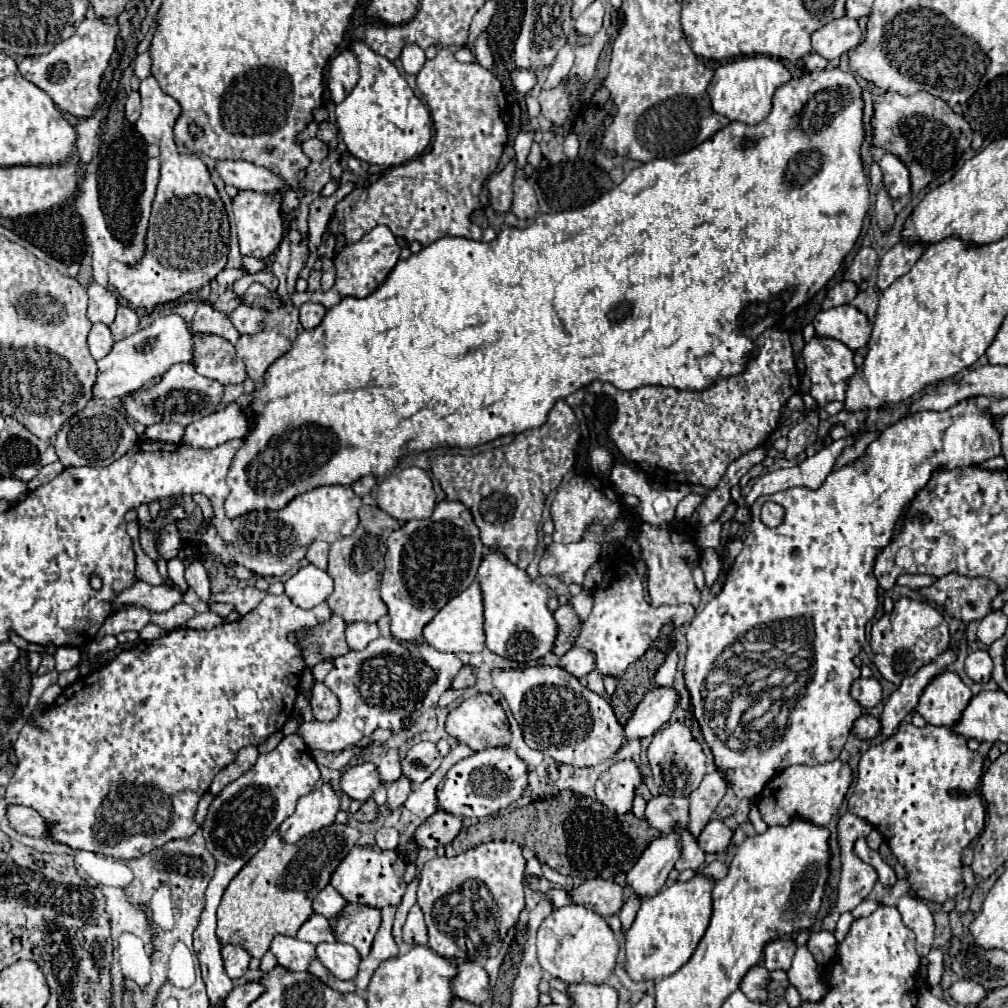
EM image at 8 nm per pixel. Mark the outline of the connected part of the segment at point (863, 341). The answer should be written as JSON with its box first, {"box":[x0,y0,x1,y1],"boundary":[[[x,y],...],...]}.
{"box":[813,305,871,351],"boundary":[[[851,305],[819,311],[813,319],[813,327],[817,337],[831,337],[843,341],[851,351],[865,347],[871,335],[871,325],[867,317]]]}

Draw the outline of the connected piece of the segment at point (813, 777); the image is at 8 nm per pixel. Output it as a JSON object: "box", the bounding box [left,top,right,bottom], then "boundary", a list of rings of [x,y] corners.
{"box":[759,759,853,827],"boundary":[[[833,759],[829,763],[813,767],[793,765],[777,773],[769,781],[769,785],[765,785],[759,799],[759,809],[767,825],[787,825],[793,813],[801,813],[801,817],[809,817],[809,821],[827,827],[829,821],[837,815],[851,787],[851,781],[853,781],[853,769],[849,767],[849,763],[843,763],[841,759]]]}

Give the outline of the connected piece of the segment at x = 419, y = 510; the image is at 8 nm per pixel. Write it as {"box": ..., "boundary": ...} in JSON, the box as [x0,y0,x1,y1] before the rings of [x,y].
{"box":[377,467,435,523],"boundary":[[[407,467],[379,485],[377,505],[401,523],[431,517],[435,507],[433,483],[423,469]]]}

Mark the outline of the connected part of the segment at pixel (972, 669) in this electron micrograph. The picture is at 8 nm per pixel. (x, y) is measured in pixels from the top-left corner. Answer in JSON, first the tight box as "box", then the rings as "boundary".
{"box":[965,649,993,683],"boundary":[[[979,649],[979,651],[967,655],[967,659],[965,659],[965,673],[973,681],[987,683],[991,679],[991,671],[993,671],[993,661],[991,661],[987,651]]]}

